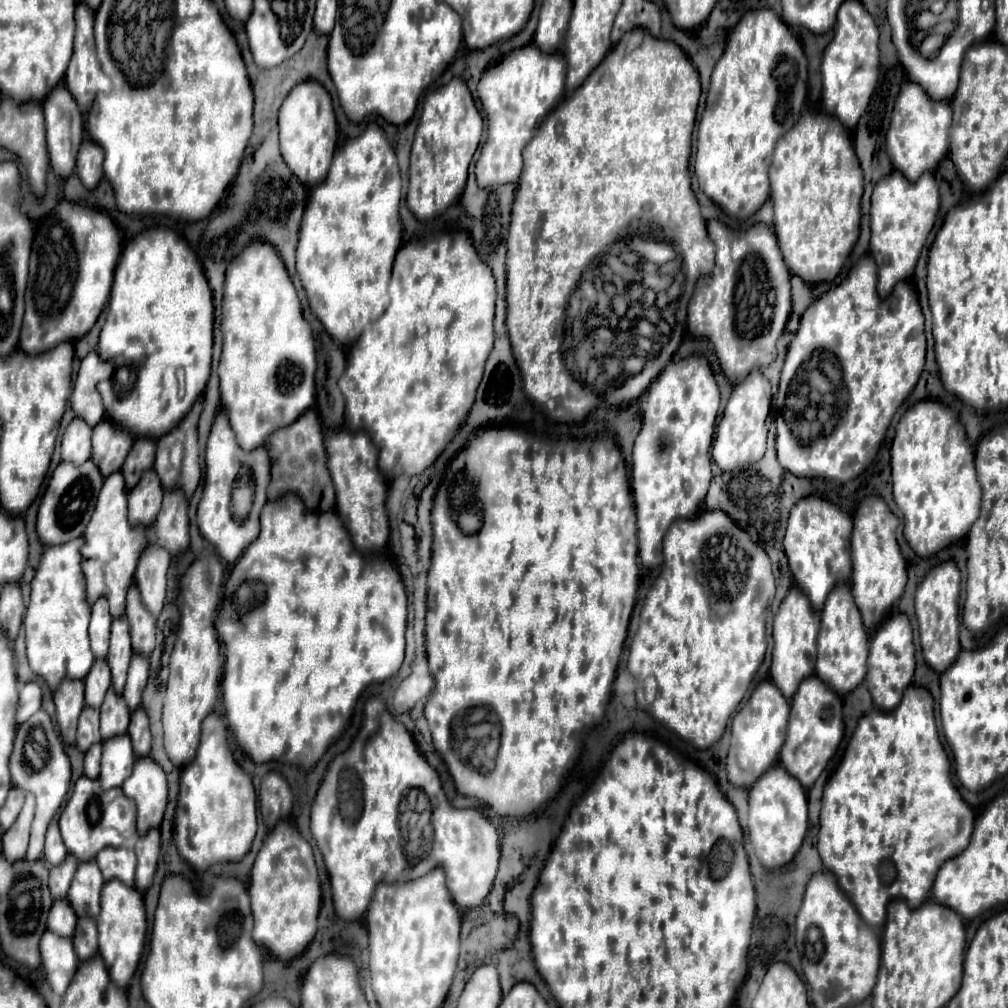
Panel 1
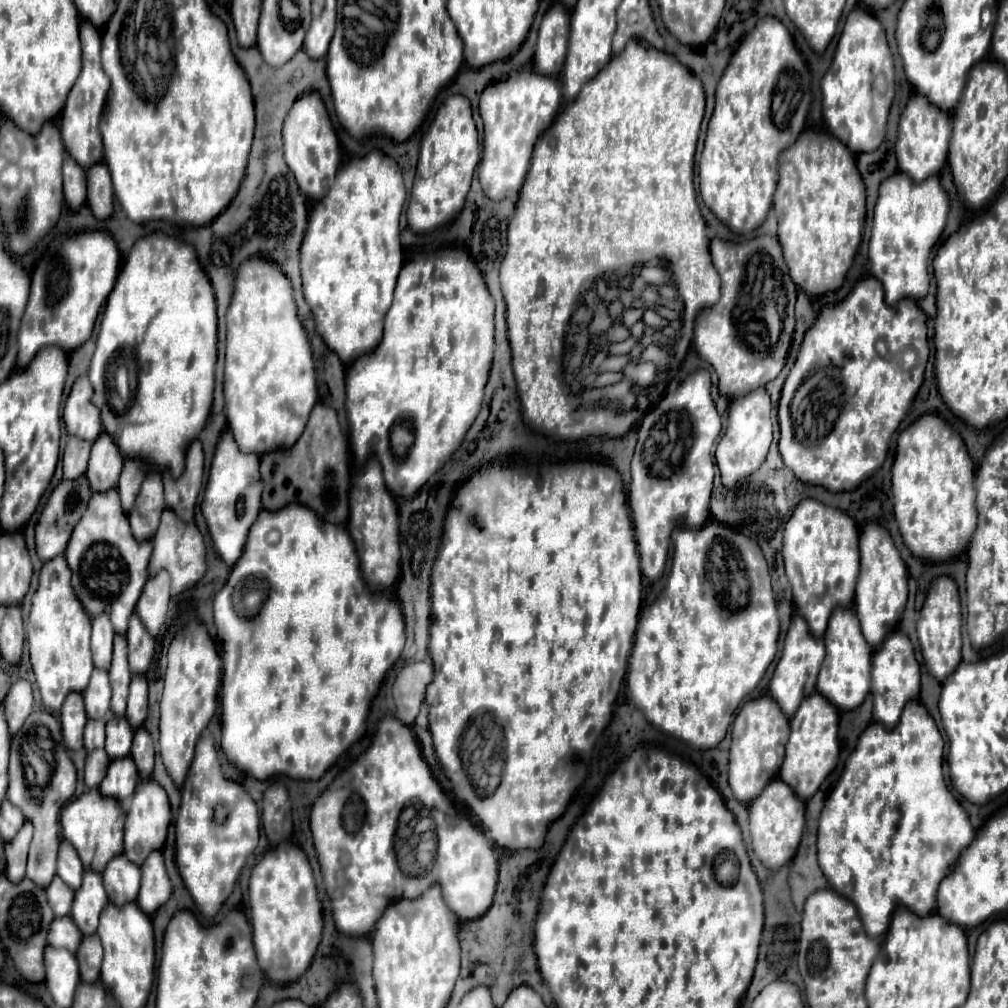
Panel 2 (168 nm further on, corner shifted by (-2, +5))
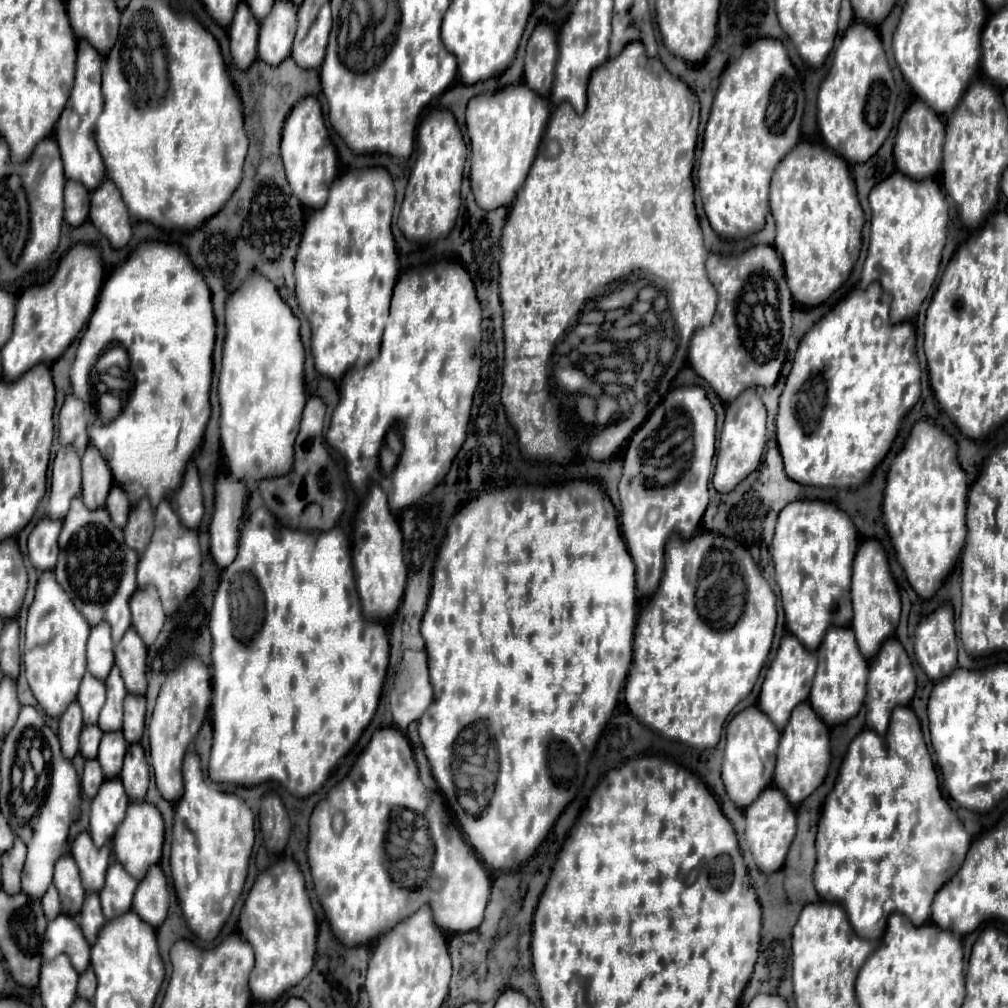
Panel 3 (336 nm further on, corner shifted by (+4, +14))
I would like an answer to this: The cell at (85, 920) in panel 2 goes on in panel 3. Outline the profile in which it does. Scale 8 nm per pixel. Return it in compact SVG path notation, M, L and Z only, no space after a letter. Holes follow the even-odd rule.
M92 894L92 898L86 896L84 908L80 912L80 928L84 930L84 936L88 938L90 944L96 942L104 924L106 924L106 920L104 920L104 914L100 908L100 898L96 894Z

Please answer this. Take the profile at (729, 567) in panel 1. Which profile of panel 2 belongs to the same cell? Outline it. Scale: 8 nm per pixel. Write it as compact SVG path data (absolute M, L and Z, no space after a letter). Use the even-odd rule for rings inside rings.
M708 521L702 527L674 527L672 569L660 597L640 615L634 647L628 659L626 685L632 703L658 729L680 737L692 747L716 747L732 723L742 699L756 689L776 657L780 633L768 563L758 543L736 533L726 523Z

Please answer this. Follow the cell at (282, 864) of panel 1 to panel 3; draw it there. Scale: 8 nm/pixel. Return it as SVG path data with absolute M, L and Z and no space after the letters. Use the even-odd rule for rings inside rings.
M280 860L272 870L260 874L252 886L238 922L242 938L256 954L256 966L248 988L252 1000L276 1002L286 990L308 976L316 954L316 918L306 894L304 876L294 860Z

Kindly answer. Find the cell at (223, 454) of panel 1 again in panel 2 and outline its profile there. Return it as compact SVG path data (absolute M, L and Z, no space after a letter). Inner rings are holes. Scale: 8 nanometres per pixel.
M224 431L220 435L216 451L214 451L210 475L208 475L208 485L204 491L202 515L208 523L208 531L212 535L214 547L228 567L232 567L238 561L238 555L242 555L246 535L262 509L262 503L260 503L262 479L260 479L258 467L260 467L260 457L256 453L250 453L250 455L240 453L230 431Z

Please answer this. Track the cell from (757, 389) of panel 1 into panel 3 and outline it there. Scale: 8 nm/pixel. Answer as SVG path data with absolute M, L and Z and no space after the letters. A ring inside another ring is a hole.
M754 388L744 390L736 402L732 402L726 408L726 420L720 434L720 446L718 446L718 460L712 484L718 492L732 492L748 474L752 474L762 460L766 444L766 408L762 400L758 398Z

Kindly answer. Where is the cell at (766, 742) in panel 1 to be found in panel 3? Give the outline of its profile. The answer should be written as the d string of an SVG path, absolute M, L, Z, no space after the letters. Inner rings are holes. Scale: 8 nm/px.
M750 706L742 712L738 712L732 722L726 728L726 750L722 758L722 782L726 786L728 798L738 808L748 808L764 788L772 782L772 770L776 764L776 746L780 740L780 732L776 726L772 726L772 720L758 710L756 706Z

